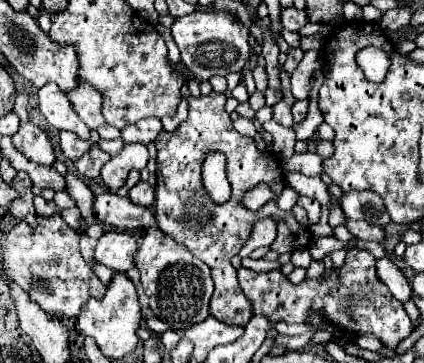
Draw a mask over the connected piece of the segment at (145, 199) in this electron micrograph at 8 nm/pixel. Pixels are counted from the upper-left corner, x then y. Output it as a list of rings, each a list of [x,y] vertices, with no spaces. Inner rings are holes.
[[[139,181],[139,183],[129,191],[129,199],[131,199],[135,205],[153,207],[153,201],[155,201],[155,189],[153,189],[151,183]]]

